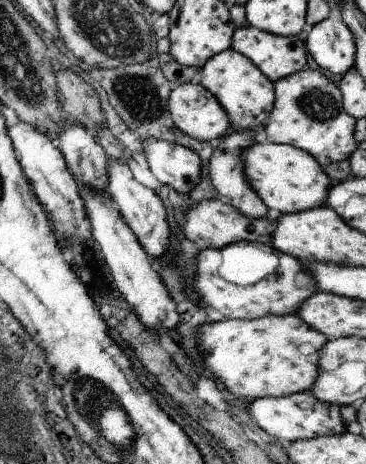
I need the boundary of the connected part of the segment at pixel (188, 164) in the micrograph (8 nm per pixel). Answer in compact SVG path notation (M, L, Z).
M149 139L138 146L145 154L151 173L180 195L187 195L201 181L203 164L191 149L162 139Z

